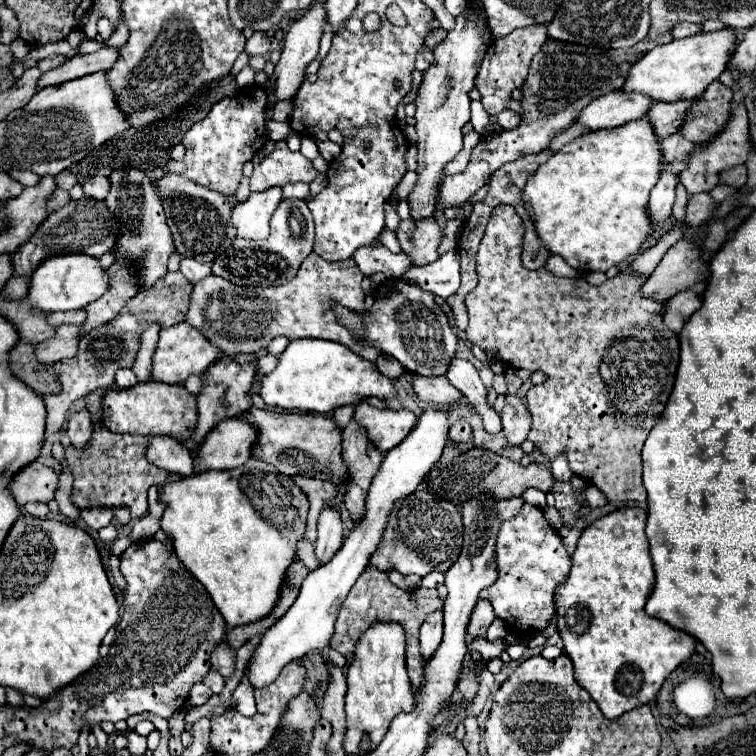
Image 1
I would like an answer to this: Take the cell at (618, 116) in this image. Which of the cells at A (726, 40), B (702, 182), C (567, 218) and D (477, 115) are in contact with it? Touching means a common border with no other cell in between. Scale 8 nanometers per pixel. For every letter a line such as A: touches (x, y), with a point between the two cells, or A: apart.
A: touches (638, 93)
B: apart
C: touches (618, 125)
D: apart

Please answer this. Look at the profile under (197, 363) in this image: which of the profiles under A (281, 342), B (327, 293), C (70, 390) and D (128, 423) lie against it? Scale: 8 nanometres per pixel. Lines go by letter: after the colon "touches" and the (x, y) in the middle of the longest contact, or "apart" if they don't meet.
A: apart
B: touches (205, 336)
C: touches (172, 325)
D: touches (166, 383)

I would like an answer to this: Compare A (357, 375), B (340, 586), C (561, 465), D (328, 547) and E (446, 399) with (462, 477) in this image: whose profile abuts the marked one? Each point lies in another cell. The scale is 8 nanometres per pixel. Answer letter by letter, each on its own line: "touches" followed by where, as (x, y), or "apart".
A: apart
B: touches (429, 472)
C: touches (551, 470)
D: apart
E: apart

